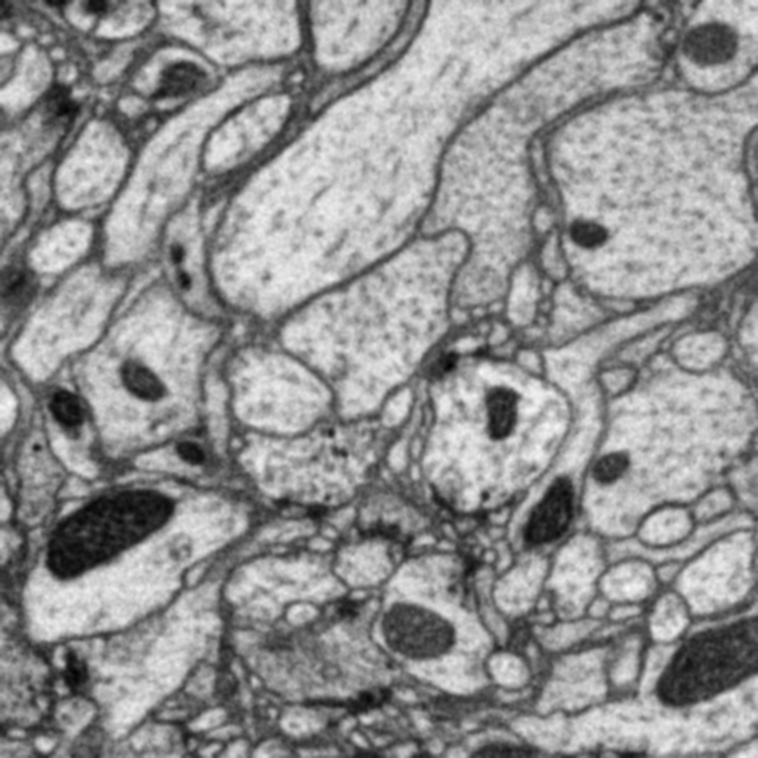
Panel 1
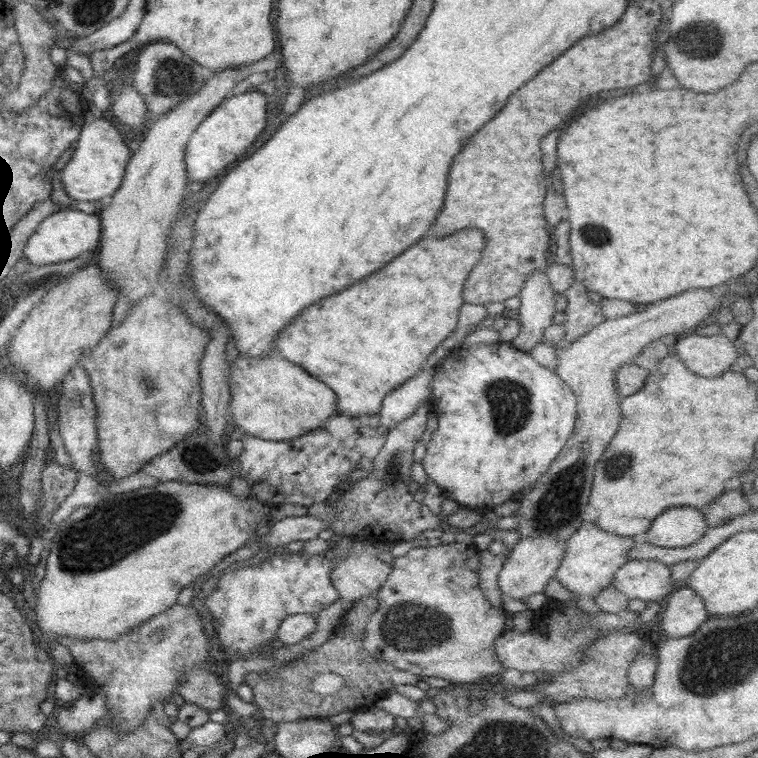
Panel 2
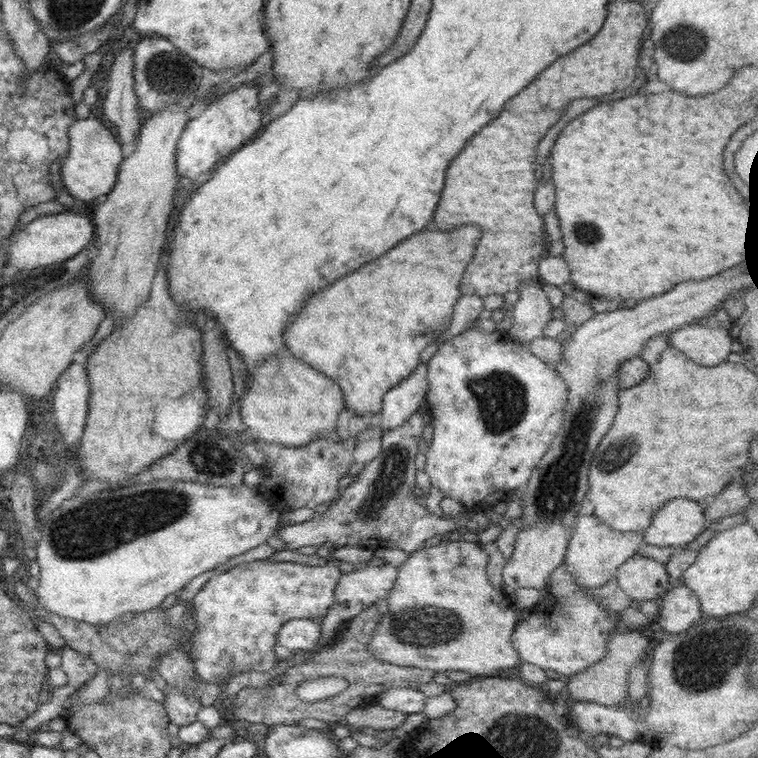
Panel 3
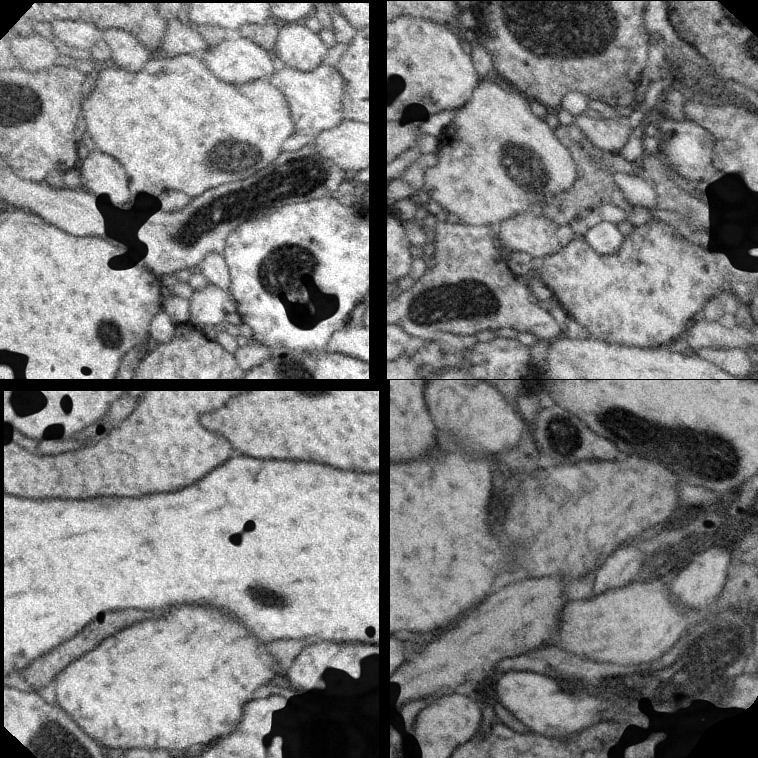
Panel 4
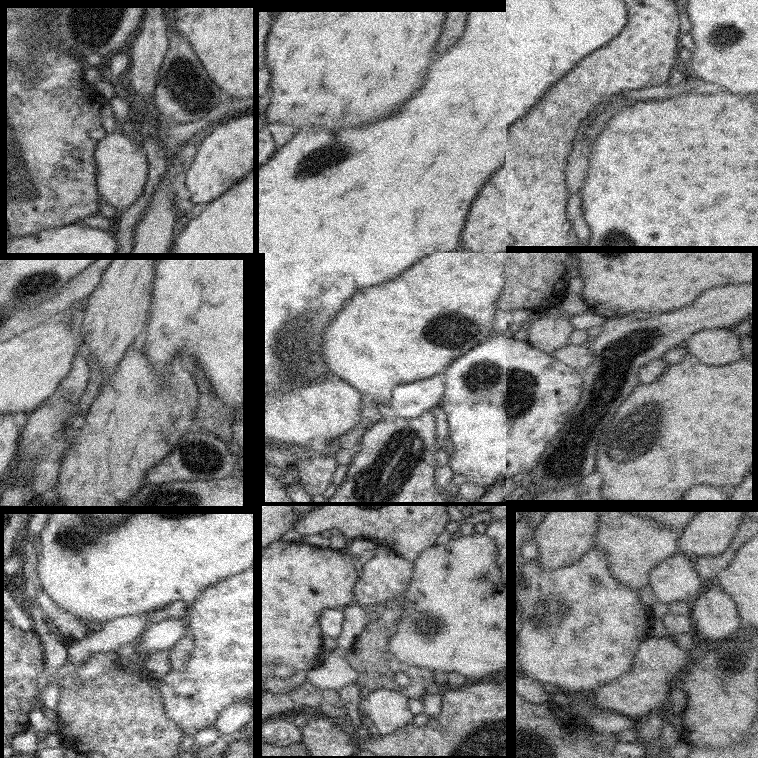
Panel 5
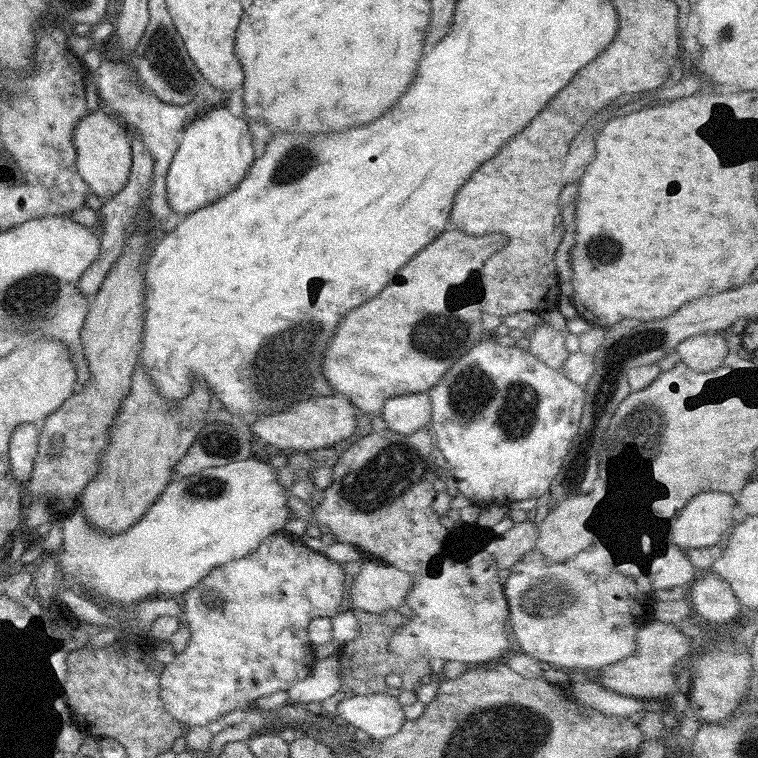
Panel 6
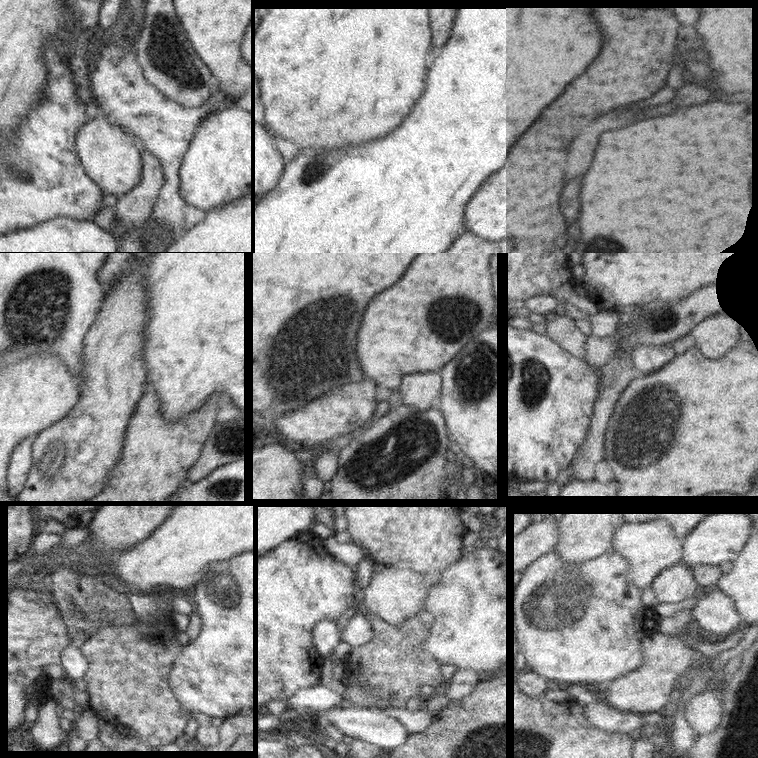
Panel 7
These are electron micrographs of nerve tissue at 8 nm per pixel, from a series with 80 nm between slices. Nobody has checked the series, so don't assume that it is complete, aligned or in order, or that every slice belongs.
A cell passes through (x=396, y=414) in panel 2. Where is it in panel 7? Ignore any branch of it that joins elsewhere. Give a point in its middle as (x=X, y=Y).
(x=422, y=391)

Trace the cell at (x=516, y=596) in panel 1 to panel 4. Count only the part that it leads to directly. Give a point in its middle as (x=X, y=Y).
(x=353, y=144)

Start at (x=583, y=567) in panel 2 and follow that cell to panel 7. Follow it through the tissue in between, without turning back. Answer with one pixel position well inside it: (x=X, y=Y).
(x=650, y=547)

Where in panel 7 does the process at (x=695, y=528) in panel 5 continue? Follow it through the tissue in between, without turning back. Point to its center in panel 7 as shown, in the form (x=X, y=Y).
(x=720, y=537)

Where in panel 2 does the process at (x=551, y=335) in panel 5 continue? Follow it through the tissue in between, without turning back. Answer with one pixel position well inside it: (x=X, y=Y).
(x=537, y=312)

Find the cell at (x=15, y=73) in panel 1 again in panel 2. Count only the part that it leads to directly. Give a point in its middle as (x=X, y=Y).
(x=37, y=37)

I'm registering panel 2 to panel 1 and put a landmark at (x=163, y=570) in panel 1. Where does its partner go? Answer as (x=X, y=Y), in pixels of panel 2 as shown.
(x=163, y=578)

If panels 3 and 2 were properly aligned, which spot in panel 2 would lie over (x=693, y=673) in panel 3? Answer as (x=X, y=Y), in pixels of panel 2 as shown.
(x=705, y=671)

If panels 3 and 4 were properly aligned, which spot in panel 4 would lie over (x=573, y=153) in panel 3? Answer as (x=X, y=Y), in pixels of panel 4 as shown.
(x=76, y=418)

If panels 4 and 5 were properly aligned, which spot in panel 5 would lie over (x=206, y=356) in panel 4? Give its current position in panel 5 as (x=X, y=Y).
(x=512, y=291)

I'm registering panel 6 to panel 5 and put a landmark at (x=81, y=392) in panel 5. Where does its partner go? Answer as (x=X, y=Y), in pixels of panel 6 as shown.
(x=95, y=395)

